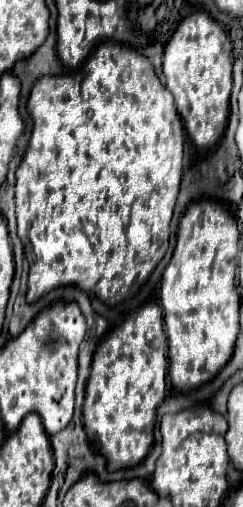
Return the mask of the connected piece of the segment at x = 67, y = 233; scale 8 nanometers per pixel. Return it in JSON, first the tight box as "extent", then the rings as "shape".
{"extent":[16,41,184,306],"shape":[[[113,41],[100,42],[85,60],[84,72],[68,74],[66,78],[58,76],[44,76],[40,78],[28,100],[28,110],[34,120],[32,136],[28,150],[24,154],[24,160],[20,168],[16,170],[16,214],[18,214],[18,236],[24,244],[24,256],[30,264],[30,276],[28,276],[28,304],[34,304],[40,300],[46,292],[58,288],[58,286],[76,286],[82,292],[94,294],[98,300],[102,300],[108,306],[116,306],[122,300],[136,296],[138,290],[146,284],[158,262],[168,250],[168,228],[178,196],[178,188],[182,182],[182,150],[184,150],[184,128],[180,122],[180,116],[176,112],[176,106],[172,102],[172,94],[160,84],[150,60],[142,56],[140,52],[129,46]]]}

